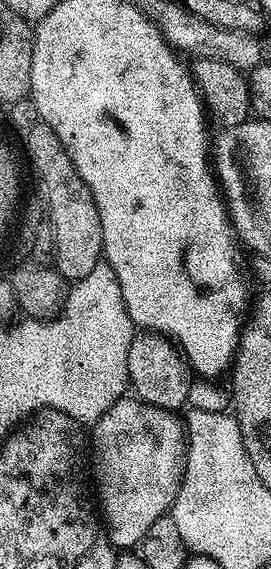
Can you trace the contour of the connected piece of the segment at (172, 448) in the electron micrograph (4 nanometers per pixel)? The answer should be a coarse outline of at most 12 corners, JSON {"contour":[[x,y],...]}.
{"contour":[[121,397],[88,437],[105,540],[141,546],[173,510],[186,434]]}

